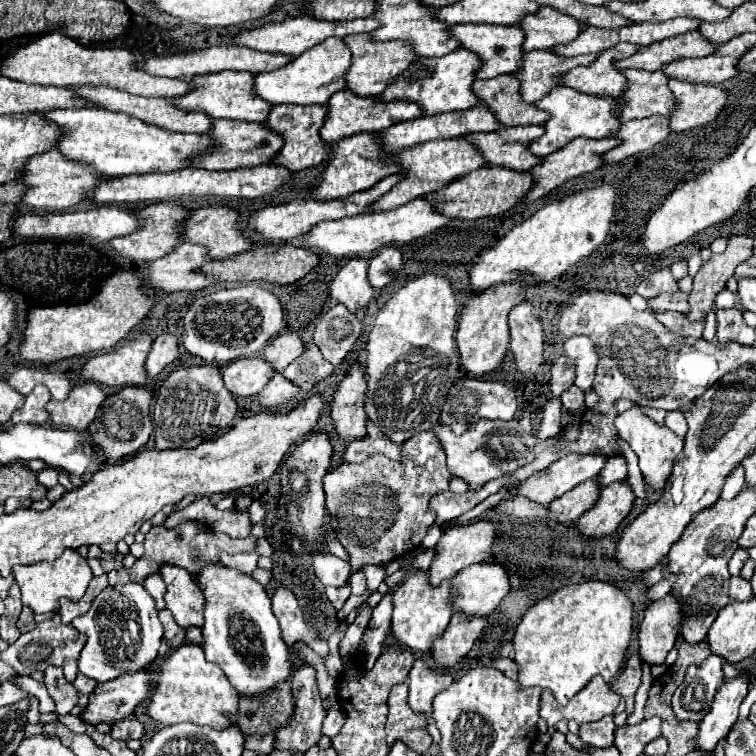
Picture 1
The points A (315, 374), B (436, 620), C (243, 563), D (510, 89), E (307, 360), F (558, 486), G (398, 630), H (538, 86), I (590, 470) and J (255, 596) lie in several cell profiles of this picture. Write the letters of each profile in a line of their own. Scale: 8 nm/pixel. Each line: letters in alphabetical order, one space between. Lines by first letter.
A E
B G
C
D
F I
H
J

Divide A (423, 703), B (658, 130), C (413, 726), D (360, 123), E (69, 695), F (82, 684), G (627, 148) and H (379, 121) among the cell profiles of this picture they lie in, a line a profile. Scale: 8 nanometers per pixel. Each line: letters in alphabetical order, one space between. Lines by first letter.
A
B G
C
D H
E
F

